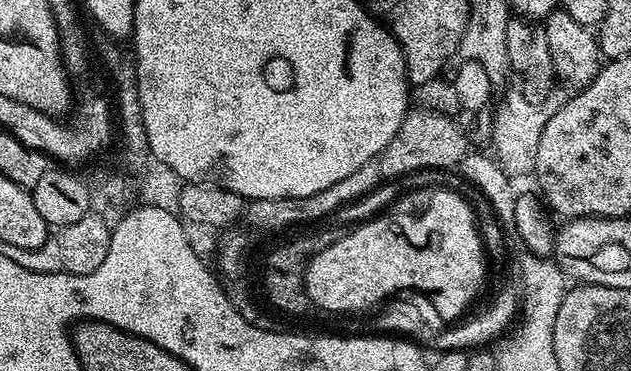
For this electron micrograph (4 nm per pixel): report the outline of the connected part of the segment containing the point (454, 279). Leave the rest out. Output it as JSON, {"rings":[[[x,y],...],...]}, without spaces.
{"rings":[[[449,188],[433,189],[430,196],[432,199],[421,214],[381,213],[349,229],[349,234],[342,235],[325,250],[317,249],[305,268],[304,276],[304,286],[311,305],[344,314],[347,310],[364,310],[367,306],[379,307],[385,300],[401,292],[423,292],[430,296],[431,305],[432,302],[436,305],[442,317],[450,318],[446,320],[459,319],[459,314],[475,300],[484,282],[485,250],[480,241],[476,217],[467,199]]]}

